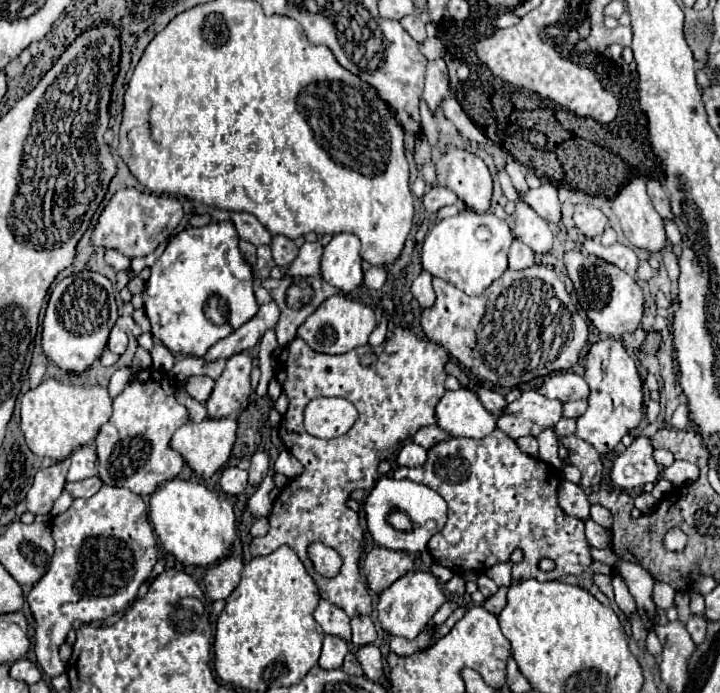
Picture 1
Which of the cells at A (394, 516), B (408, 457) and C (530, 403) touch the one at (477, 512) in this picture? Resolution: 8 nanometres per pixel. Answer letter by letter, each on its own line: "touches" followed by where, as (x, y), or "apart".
A: touches (446, 511)
B: touches (425, 459)
C: touches (505, 433)

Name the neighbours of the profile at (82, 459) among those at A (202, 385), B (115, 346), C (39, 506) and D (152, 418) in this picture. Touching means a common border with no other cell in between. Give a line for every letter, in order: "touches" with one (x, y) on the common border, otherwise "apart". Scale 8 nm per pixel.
A: apart
B: apart
C: touches (68, 468)
D: touches (97, 458)

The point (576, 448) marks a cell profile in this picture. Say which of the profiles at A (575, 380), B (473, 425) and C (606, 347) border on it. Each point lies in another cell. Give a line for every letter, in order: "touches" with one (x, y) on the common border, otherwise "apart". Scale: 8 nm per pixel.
A: apart
B: apart
C: touches (589, 444)

